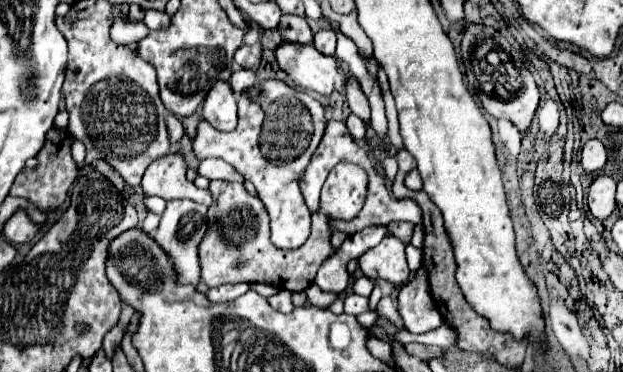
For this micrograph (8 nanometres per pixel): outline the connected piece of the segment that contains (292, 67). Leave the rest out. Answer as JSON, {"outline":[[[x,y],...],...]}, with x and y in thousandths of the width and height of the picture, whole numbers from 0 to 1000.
{"outline":[[[451,116],[445,169],[464,212],[483,234],[528,261],[538,245],[541,159],[512,142],[502,121]]]}

